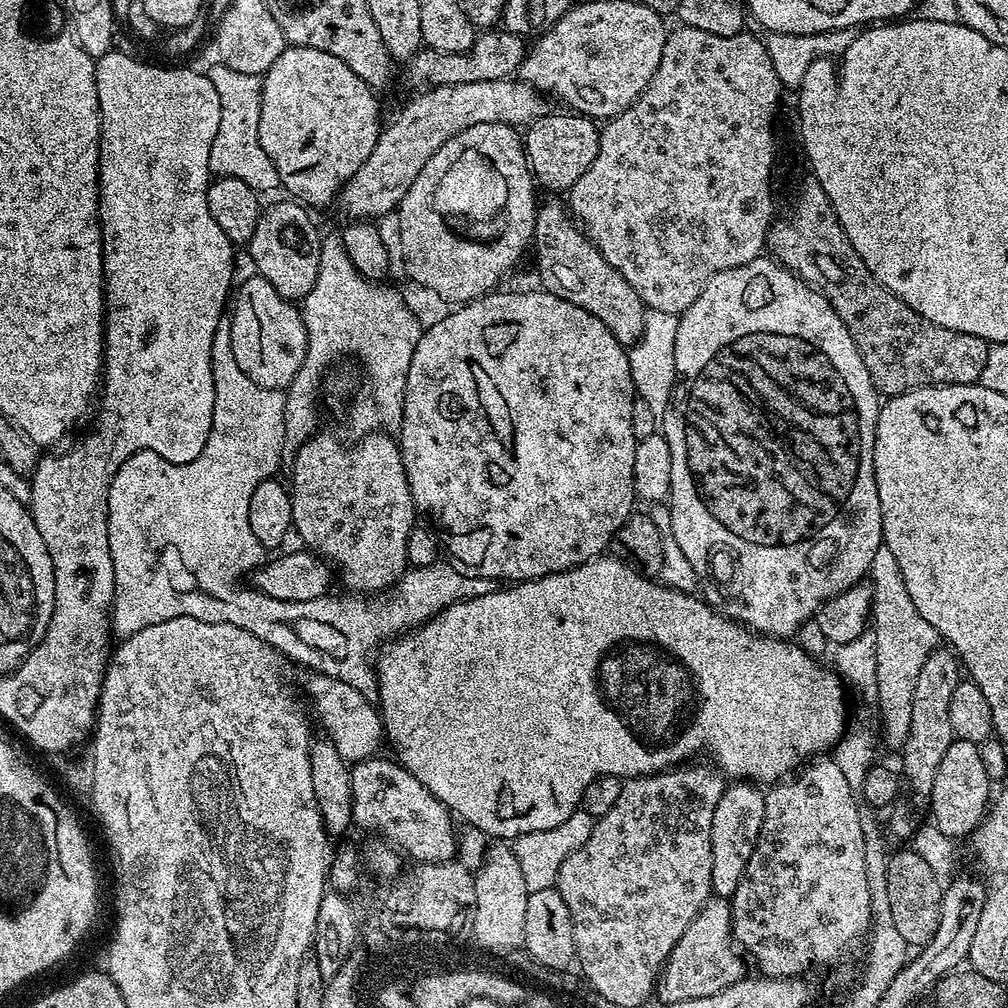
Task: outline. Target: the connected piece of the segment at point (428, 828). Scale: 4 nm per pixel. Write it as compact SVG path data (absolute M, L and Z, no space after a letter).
M392 758L380 759L357 760L351 765L353 825L357 829L360 827L368 832L376 832L372 834L391 844L405 857L413 856L413 861L421 864L455 861L458 856L458 828L452 825L453 813L449 812L441 800L434 798L434 794L430 794L430 790L426 790L426 786L422 786L422 782L418 782L418 778L414 778L414 774L410 774L410 770L406 770L403 764Z

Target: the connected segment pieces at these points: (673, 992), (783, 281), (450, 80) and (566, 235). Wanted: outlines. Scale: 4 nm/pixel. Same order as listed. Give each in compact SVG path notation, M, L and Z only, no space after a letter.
M713 895L702 905L690 926L682 930L682 938L678 938L674 950L670 950L656 982L655 995L658 1000L660 996L664 1006L671 1006L674 1002L686 1002L686 998L718 994L718 990L726 990L726 986L745 979L743 959L732 938L732 905L725 897Z
M772 258L751 260L737 268L722 270L718 274L714 274L714 278L710 278L710 282L706 282L702 294L678 317L678 338L674 338L674 362L676 363L676 387L672 389L672 400L668 403L668 409L664 411L662 417L662 435L670 446L670 490L668 491L667 503L670 505L670 522L672 523L674 542L678 542L678 546L681 548L682 554L686 554L690 566L694 566L697 577L701 581L709 580L710 583L716 584L721 598L724 599L722 611L725 616L743 624L745 628L757 634L777 638L795 637L799 627L807 620L813 619L826 601L832 596L838 596L846 589L852 588L853 585L861 583L868 576L870 566L874 562L874 554L878 554L878 550L884 543L882 506L878 502L878 486L874 474L876 423L882 400L876 387L870 382L870 370L866 370L866 362L862 358L854 338L850 338L850 330L846 330L842 318L838 318L834 306L830 306L828 299L817 292L815 288L810 287L806 281L801 280L791 268L784 267L783 264Z
M484 30L465 52L436 52L425 47L406 64L408 80L412 84L435 86L437 84L469 84L487 80L506 80L520 71L526 55L526 40L513 32Z
M548 199L552 200L545 204L543 201L536 209L534 252L536 248L536 256L540 259L536 264L539 287L558 298L566 298L566 302L574 302L574 306L582 306L582 310L590 310L598 322L606 322L606 330L610 330L620 344L637 344L642 338L646 311L642 298L638 298L638 290L634 290L634 286L630 286L630 282L602 258L599 250L574 223L569 209L556 201L559 199Z

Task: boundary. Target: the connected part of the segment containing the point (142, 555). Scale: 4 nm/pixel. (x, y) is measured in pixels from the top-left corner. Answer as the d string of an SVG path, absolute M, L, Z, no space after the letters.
M221 318L218 322L218 330L214 330L214 342L210 346L210 358L212 359L212 373L214 374L214 418L210 426L210 438L206 438L206 446L202 446L202 454L194 458L194 462L185 464L175 464L166 458L162 458L157 452L142 450L136 452L114 474L112 487L108 493L108 537L110 538L110 554L114 562L114 602L112 603L112 631L117 637L123 638L138 634L138 630L146 630L146 626L154 626L158 622L166 622L170 618L198 618L198 622L218 622L219 624L229 624L250 630L254 638L262 638L271 648L276 649L281 656L289 661L294 660L302 664L312 672L320 672L324 676L336 678L346 684L357 688L363 696L372 698L377 695L376 690L376 670L374 667L374 653L385 642L411 630L419 628L425 624L432 616L437 616L440 612L445 612L452 604L457 604L470 598L478 598L482 594L495 592L498 584L495 580L483 580L477 576L467 576L458 571L451 563L437 562L430 566L421 568L409 567L400 575L399 580L391 588L372 595L364 594L343 594L336 597L333 594L325 594L307 600L306 602L286 602L278 598L270 598L262 594L258 589L249 586L247 583L240 584L240 579L261 567L266 560L266 550L258 538L254 538L254 530L250 530L250 494L258 490L258 486L264 480L271 480L277 475L276 471L280 468L280 459L286 456L284 450L284 439L286 438L286 398L284 392L278 388L267 388L258 386L254 378L249 378L238 366L238 361L234 358L234 346L230 342L230 319Z

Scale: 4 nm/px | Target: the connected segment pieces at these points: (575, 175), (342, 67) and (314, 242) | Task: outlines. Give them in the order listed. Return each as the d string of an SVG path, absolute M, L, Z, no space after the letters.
M568 110L560 111L564 112L553 111L533 120L522 136L524 153L528 155L535 183L541 189L549 188L552 194L567 193L574 182L578 182L578 178L590 170L590 162L594 162L594 157L598 155L600 141L600 128L593 117L573 114Z
M288 44L262 77L261 113L258 119L258 142L274 164L282 188L289 197L311 206L324 208L337 199L345 182L358 166L370 158L382 131L377 93L342 58L334 58L326 50Z
M284 198L281 204L272 204L261 211L258 226L254 226L254 234L248 239L246 251L252 255L255 271L282 298L293 302L303 301L310 290L314 290L314 278L318 278L318 258L322 233L316 229L312 221L313 213L303 203L292 198Z

